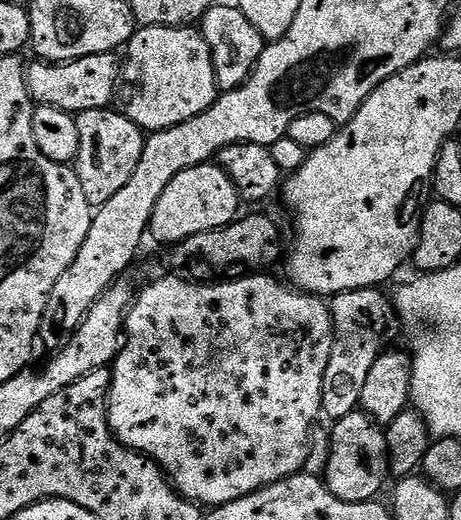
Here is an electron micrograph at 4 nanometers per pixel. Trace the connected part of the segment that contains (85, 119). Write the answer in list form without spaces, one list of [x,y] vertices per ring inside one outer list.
[[[115,108],[81,112],[74,115],[74,120],[79,147],[73,169],[77,180],[81,180],[85,200],[89,200],[92,208],[98,208],[109,204],[109,200],[113,200],[113,196],[117,196],[117,192],[129,184],[137,164],[141,164],[145,131]]]

